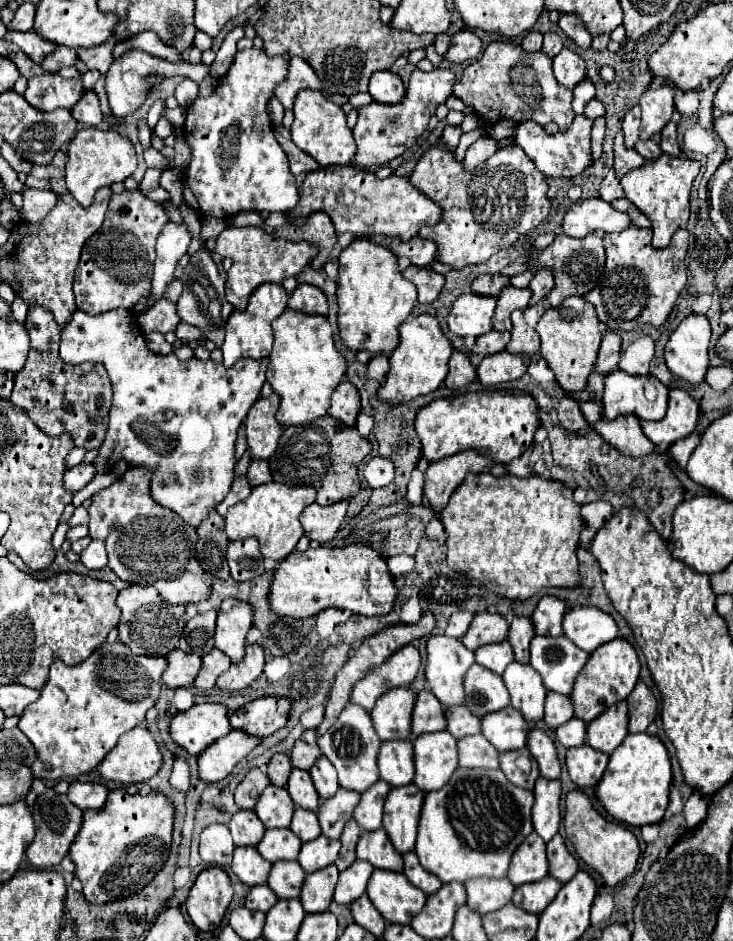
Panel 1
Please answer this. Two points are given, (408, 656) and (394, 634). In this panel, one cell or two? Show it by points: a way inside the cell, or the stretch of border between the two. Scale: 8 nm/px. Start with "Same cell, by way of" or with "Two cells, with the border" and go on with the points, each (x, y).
Two cells, with the border (350, 702), (351, 691), (357, 681), (360, 681), (369, 671), (382, 665), (395, 651), (402, 649), (405, 645), (415, 643)

